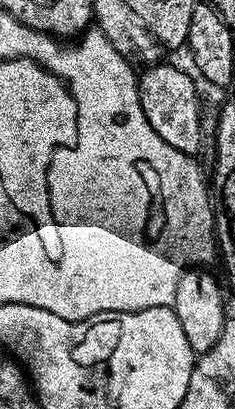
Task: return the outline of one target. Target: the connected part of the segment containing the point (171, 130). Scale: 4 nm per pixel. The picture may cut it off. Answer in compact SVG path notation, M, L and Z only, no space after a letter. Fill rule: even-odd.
M167 61L145 66L138 75L138 101L142 101L142 113L146 113L150 129L154 129L166 145L174 145L174 149L196 157L206 132L200 111L200 95L196 92L197 80L189 75L180 67L171 67Z

